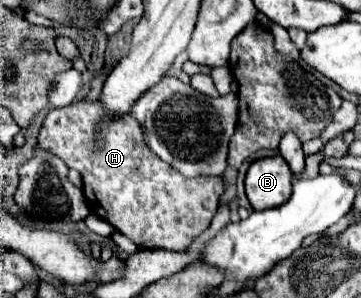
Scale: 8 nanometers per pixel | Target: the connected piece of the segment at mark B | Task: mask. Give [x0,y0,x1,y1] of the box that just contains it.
[245,156,291,210]

